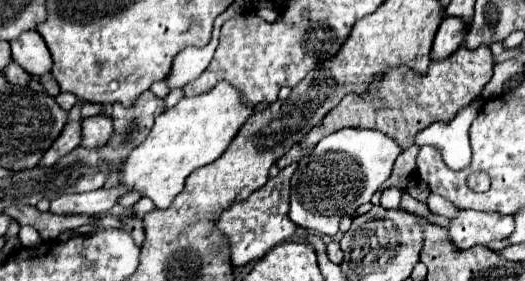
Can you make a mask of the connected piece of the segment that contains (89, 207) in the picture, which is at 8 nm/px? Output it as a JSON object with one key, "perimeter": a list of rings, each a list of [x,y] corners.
{"perimeter":[[[121,184],[111,188],[111,190],[93,190],[93,192],[83,192],[83,194],[65,194],[57,196],[51,202],[49,212],[53,214],[87,214],[87,216],[97,216],[105,214],[117,204],[117,198],[125,194],[121,192]]]}

